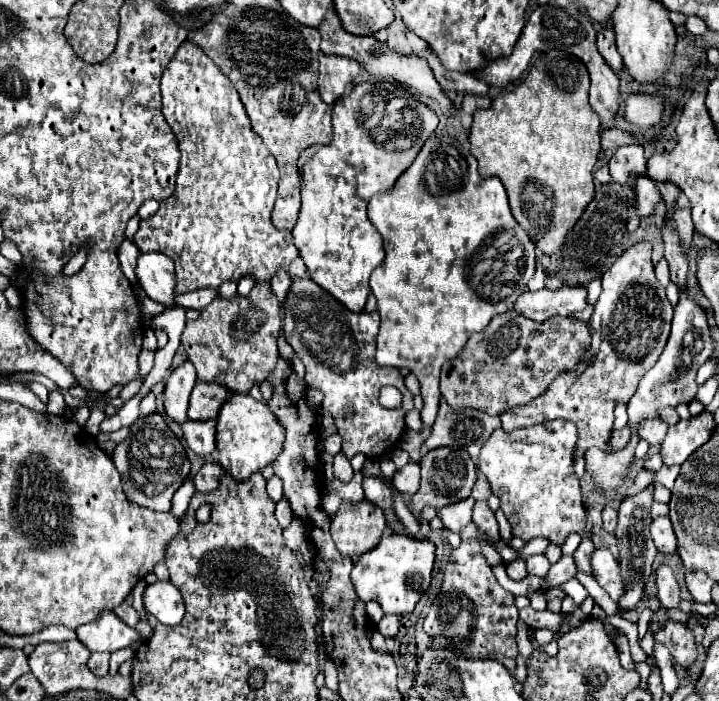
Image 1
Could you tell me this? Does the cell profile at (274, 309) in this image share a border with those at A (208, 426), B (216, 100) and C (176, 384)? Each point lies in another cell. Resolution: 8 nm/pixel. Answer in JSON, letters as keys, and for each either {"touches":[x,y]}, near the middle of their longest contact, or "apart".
{"A":"apart","B":{"touches":[263,281]},"C":{"touches":[195,368]}}

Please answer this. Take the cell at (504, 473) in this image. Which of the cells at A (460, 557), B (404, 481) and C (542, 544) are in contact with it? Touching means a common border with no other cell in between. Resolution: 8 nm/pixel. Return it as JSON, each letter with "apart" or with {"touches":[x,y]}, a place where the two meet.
{"A":"apart","B":"apart","C":{"touches":[541,536]}}

